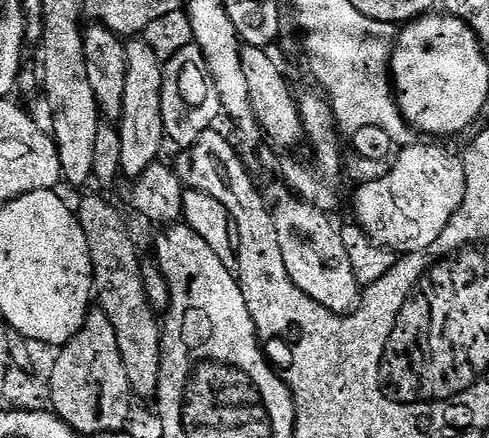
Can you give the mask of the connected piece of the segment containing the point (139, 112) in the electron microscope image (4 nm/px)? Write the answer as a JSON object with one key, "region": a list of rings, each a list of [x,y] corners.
{"region":[[[134,37],[126,43],[126,72],[124,73],[124,91],[122,101],[122,117],[117,120],[116,130],[120,139],[121,174],[127,175],[130,181],[138,178],[148,169],[148,165],[159,162],[162,143],[167,142],[162,116],[162,68],[158,54],[146,44],[145,38]]]}

